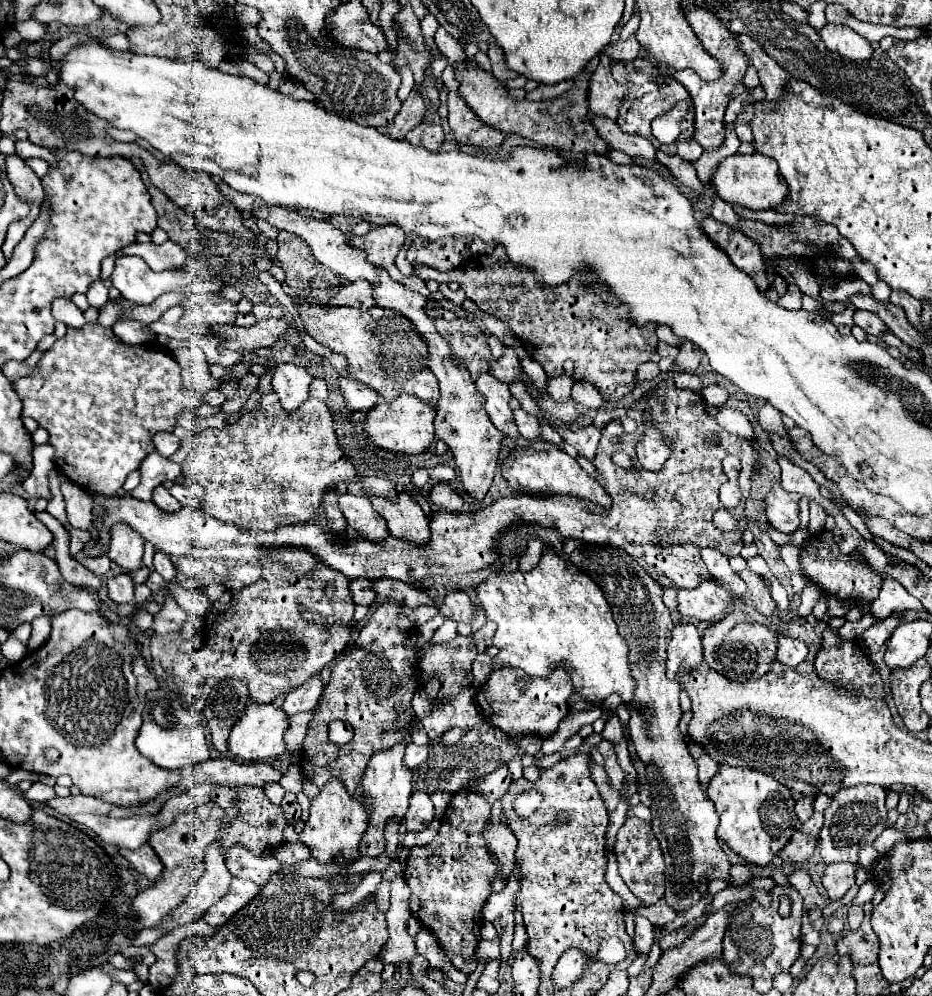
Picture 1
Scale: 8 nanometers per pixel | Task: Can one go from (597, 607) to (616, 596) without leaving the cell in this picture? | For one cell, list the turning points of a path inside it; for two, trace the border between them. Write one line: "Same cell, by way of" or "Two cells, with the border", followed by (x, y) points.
Two cells, with the border (568, 562), (580, 568), (603, 591), (607, 603), (611, 606), (613, 619), (617, 624), (619, 635), (628, 644), (628, 653)

